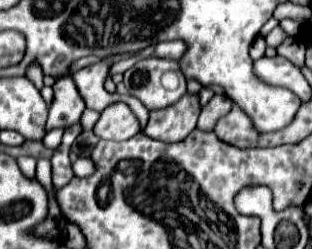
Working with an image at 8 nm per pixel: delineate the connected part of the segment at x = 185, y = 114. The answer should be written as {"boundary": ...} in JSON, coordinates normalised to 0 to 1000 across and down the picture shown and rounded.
{"boundary":[[[593,378],[567,418],[478,450],[478,490],[458,530],[490,562],[574,570],[625,514],[638,442],[638,378]]]}

